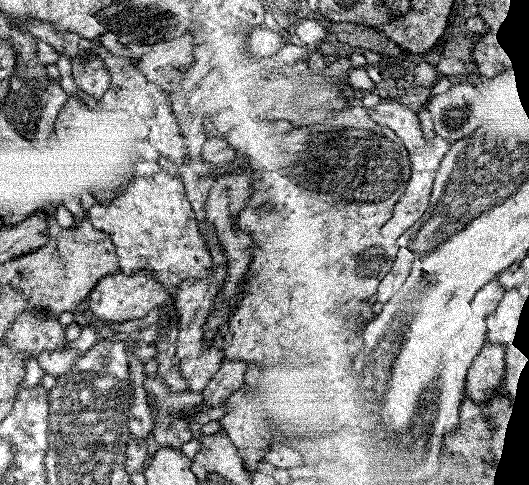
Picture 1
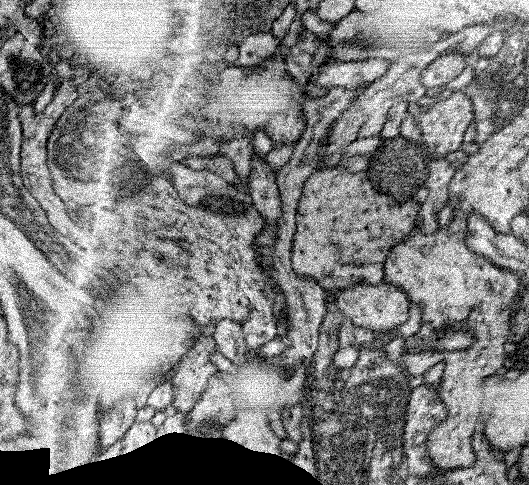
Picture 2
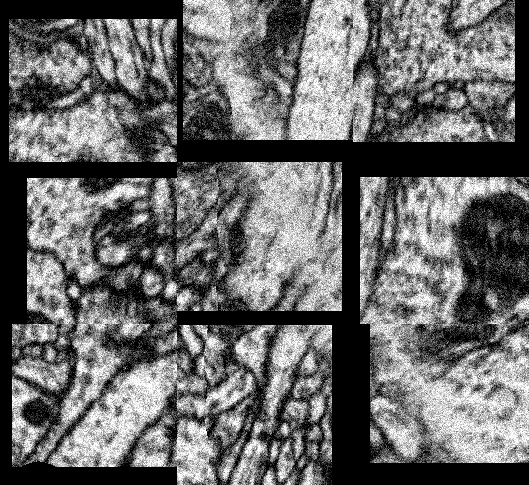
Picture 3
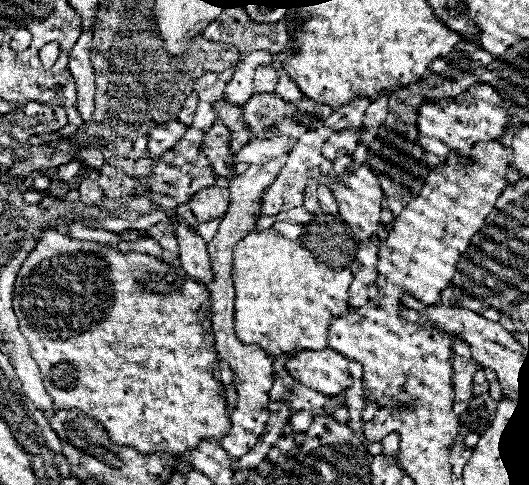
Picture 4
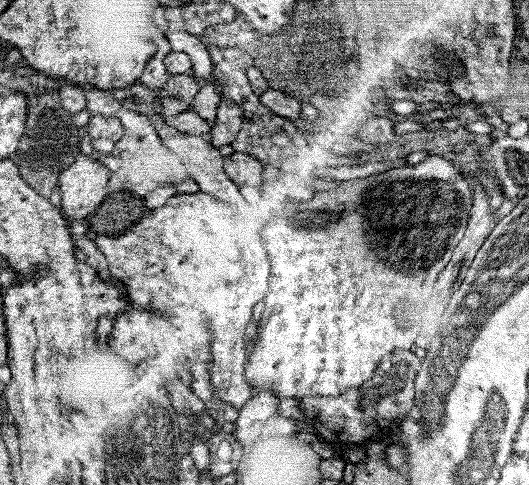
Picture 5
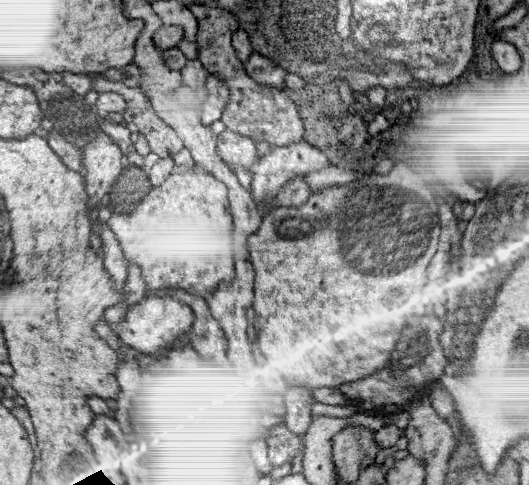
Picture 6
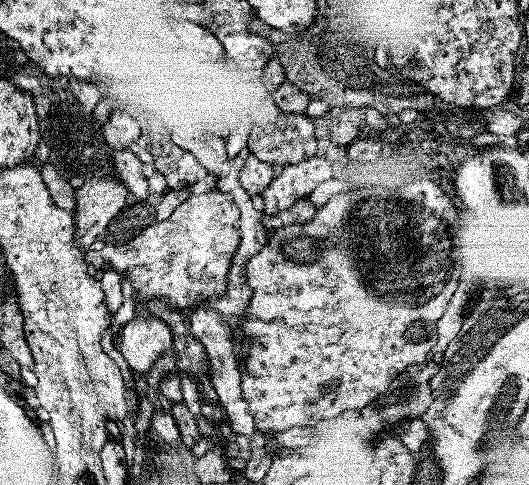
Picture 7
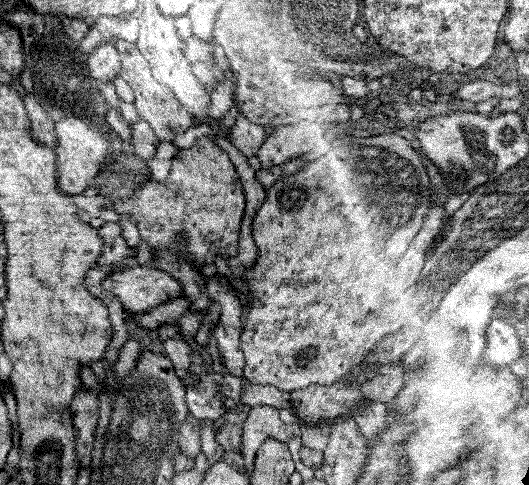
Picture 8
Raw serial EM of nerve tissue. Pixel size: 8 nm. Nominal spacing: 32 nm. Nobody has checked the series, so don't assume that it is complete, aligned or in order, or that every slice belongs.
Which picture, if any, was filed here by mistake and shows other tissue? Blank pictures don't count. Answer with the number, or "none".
3

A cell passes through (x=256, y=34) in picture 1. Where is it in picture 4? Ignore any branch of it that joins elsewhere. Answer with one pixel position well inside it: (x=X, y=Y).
(x=143, y=168)

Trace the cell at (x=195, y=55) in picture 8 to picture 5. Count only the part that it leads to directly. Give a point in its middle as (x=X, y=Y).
(x=208, y=100)

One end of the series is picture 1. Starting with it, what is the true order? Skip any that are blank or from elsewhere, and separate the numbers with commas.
1, 2, 4, 5, 6, 7, 8

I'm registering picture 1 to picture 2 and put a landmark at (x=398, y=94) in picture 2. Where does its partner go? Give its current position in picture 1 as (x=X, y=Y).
(x=124, y=100)

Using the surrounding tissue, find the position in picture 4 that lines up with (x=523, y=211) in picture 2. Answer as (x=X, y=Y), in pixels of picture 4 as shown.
(x=452, y=281)

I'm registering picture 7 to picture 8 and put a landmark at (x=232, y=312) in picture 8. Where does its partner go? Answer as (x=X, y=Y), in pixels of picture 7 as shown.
(x=227, y=359)

